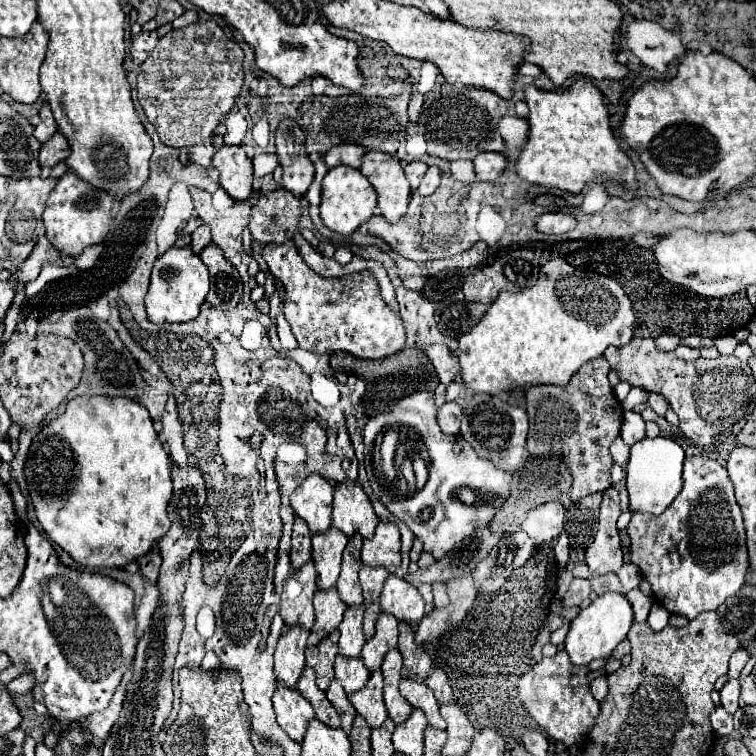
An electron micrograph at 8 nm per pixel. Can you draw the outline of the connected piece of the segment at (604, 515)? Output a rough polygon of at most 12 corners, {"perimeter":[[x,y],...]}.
{"perimeter":[[619,491],[603,493],[599,531],[585,551],[593,573],[619,571]]}

